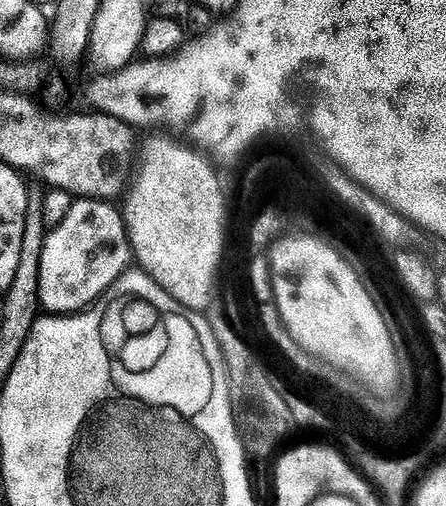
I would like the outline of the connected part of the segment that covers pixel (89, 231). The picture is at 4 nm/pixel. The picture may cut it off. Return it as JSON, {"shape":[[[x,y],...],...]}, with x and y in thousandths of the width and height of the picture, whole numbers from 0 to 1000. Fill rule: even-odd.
{"shape":[[[238,393],[168,395],[161,417],[152,417],[143,441],[119,447],[103,462],[99,496],[90,512],[92,609],[112,623],[164,623],[200,611],[213,597],[229,593],[244,571],[296,524],[291,462],[283,457],[283,431]]]}

